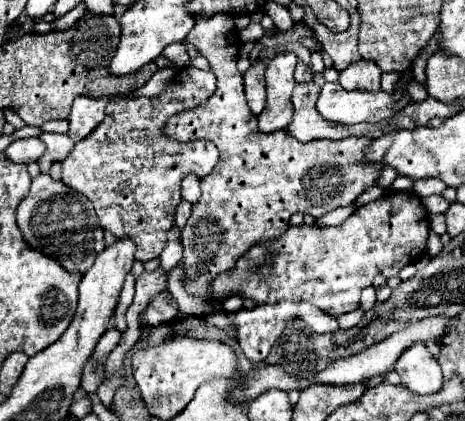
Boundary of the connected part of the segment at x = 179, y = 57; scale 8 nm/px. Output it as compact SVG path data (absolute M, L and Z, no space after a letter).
M172 43L172 45L168 45L162 55L166 59L170 59L176 67L188 67L190 65L190 57L186 53L186 45L184 43Z

